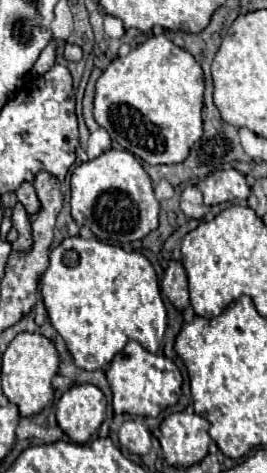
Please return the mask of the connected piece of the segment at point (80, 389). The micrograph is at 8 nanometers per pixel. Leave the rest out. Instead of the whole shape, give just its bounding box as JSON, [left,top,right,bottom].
[55,386,105,444]

